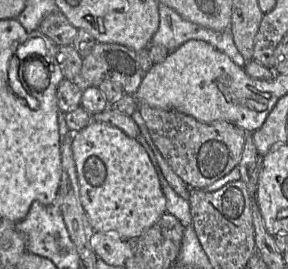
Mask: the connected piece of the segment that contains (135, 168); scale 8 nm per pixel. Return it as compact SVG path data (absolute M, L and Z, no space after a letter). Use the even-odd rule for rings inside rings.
M91 121L85 128L72 132L72 151L76 163L82 206L95 232L114 234L124 240L137 240L165 213L167 200L157 172L146 150L121 129Z

